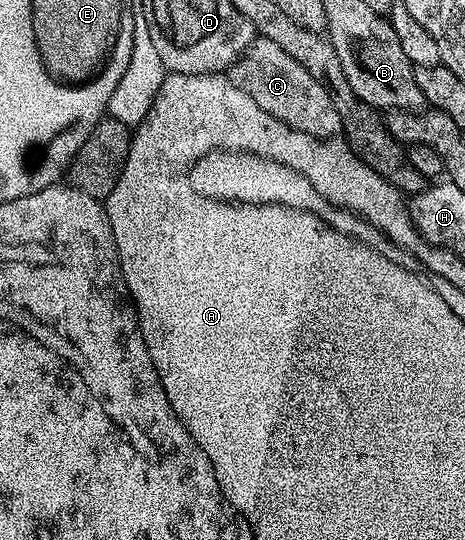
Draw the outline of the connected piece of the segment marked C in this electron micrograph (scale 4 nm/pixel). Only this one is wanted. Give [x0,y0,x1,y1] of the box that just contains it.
[229,36,342,139]

